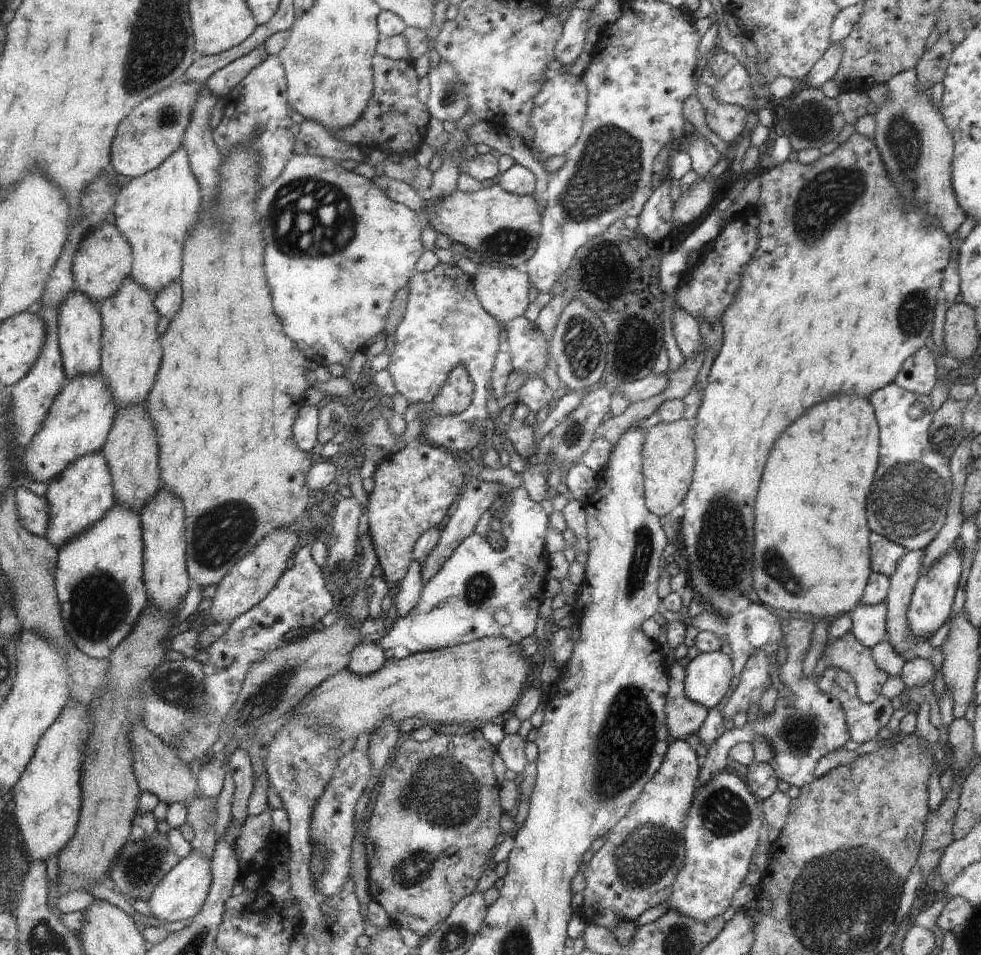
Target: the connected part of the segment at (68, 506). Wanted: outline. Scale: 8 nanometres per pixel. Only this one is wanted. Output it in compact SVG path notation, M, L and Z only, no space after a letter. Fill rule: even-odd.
M102 452L79 458L69 465L60 477L54 478L48 484L45 497L51 508L46 537L58 548L65 546L67 542L96 525L113 506L118 504L108 459Z

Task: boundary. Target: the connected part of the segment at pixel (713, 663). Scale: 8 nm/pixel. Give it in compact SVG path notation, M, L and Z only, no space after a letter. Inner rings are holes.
M721 651L699 653L686 666L686 693L707 710L718 708L734 676L731 659Z

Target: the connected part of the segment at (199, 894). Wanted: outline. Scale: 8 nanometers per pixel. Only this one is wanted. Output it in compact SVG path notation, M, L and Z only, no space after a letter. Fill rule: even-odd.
M199 850L191 851L187 858L180 859L179 864L169 872L165 882L161 882L161 886L157 886L156 893L150 900L153 917L172 922L183 920L183 918L196 917L204 909L212 886L212 858L201 854Z

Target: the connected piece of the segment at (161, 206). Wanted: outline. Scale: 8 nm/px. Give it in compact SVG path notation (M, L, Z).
M185 144L179 150L175 150L159 168L151 170L143 176L131 178L125 186L121 187L119 200L113 208L114 224L121 230L121 234L124 234L133 248L134 261L131 277L154 296L163 292L175 280L179 280L183 274L185 242L199 220L202 197L201 184L197 182L197 176L193 174L193 164L189 160L189 152L185 148Z

